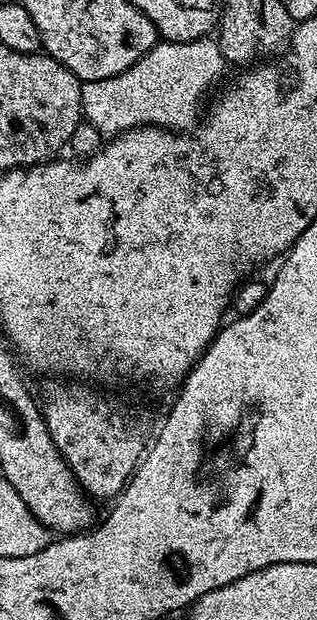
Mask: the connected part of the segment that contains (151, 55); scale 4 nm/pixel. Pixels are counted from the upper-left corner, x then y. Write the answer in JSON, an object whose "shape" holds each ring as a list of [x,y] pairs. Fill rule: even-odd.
{"shape":[[[216,39],[174,44],[161,40],[151,51],[143,54],[135,66],[123,70],[123,74],[115,74],[115,78],[84,81],[81,86],[81,110],[84,119],[90,120],[105,138],[142,126],[189,130],[202,115],[201,103],[209,88],[216,89],[222,83],[220,80],[225,68],[227,61]]]}

